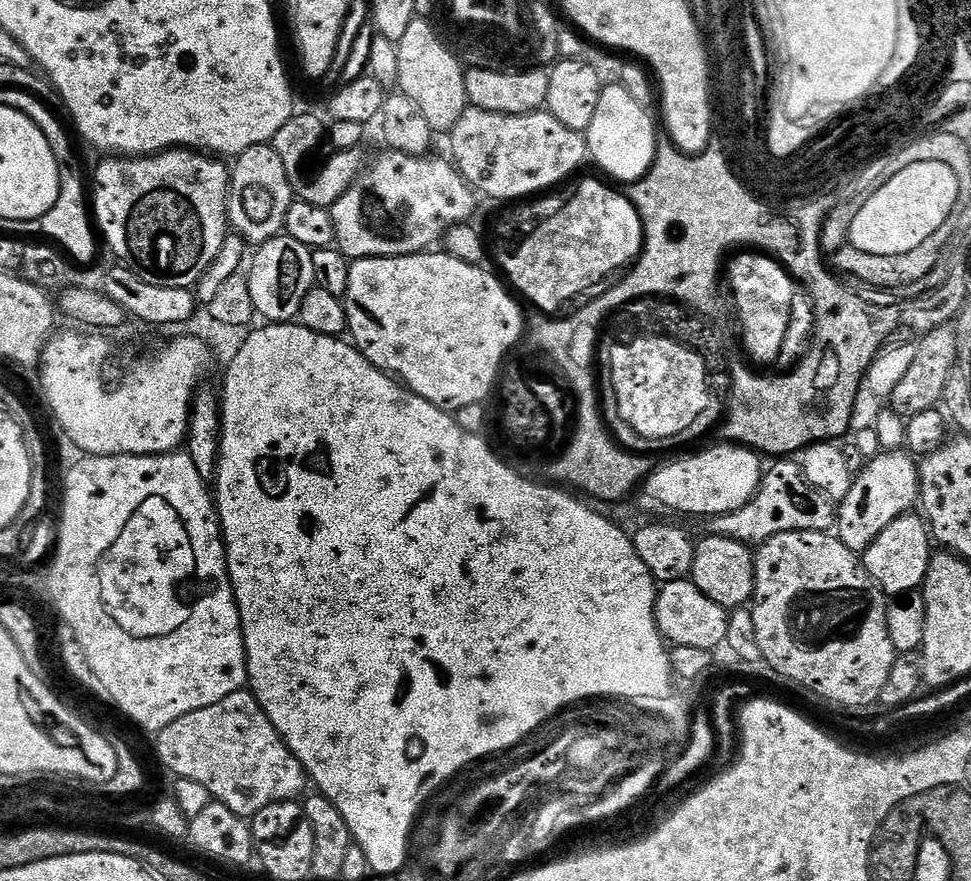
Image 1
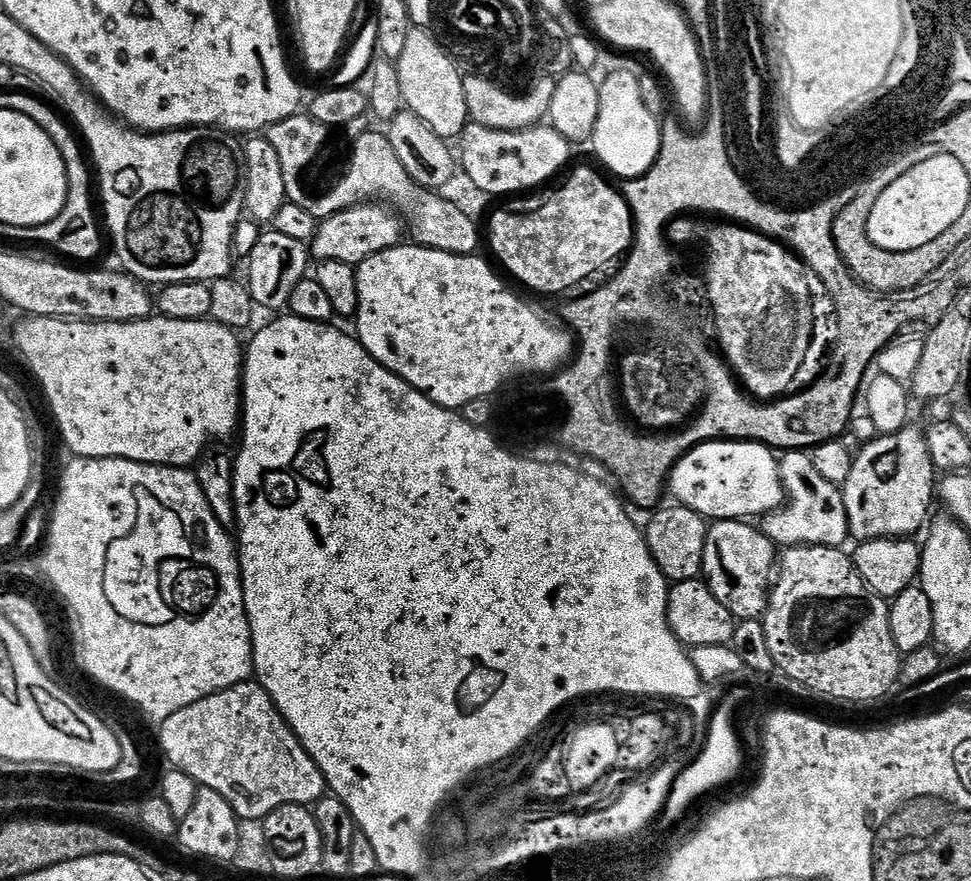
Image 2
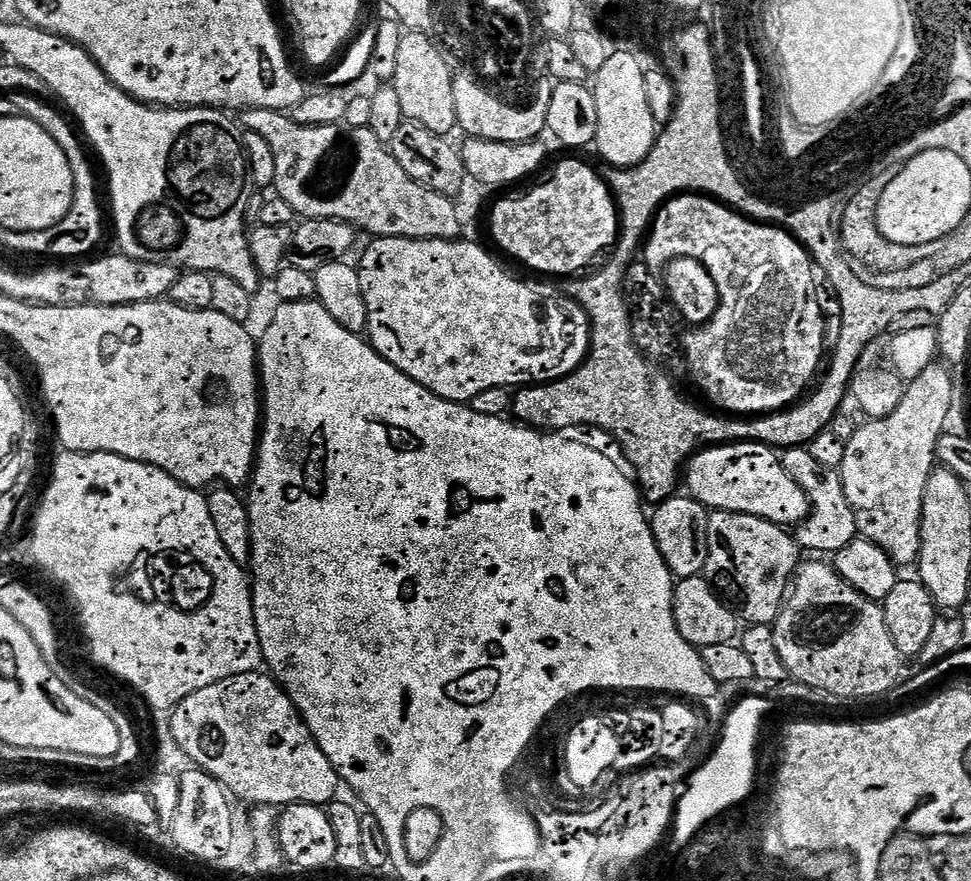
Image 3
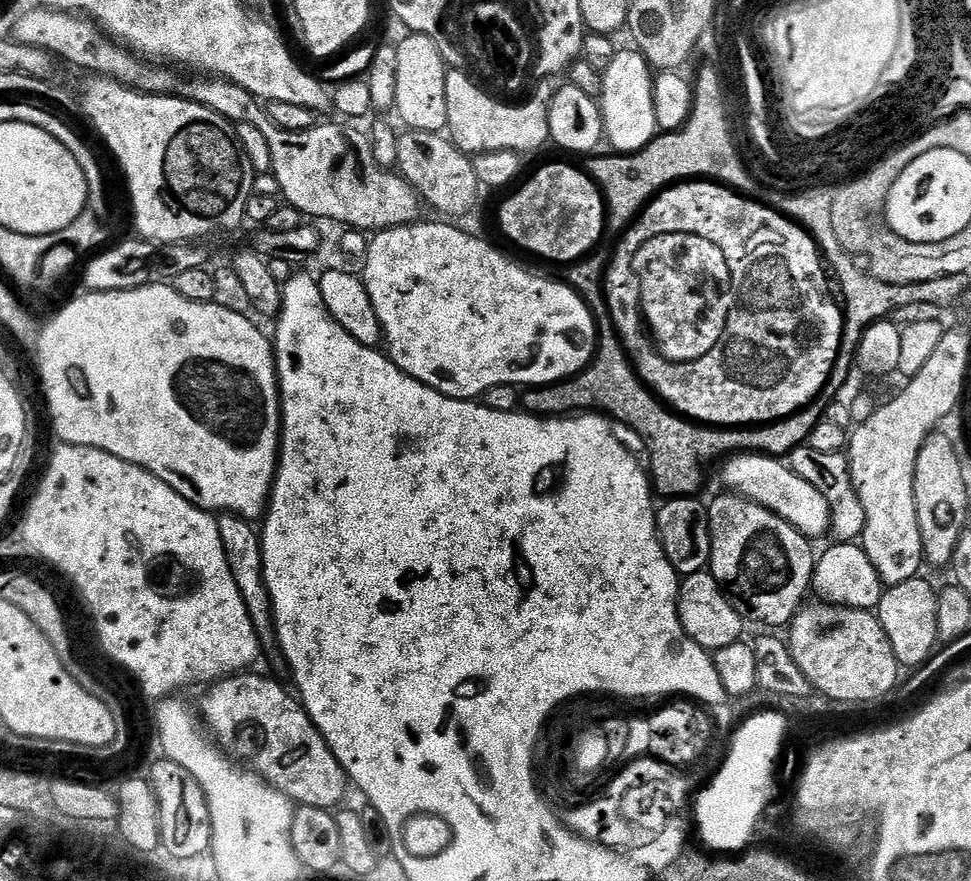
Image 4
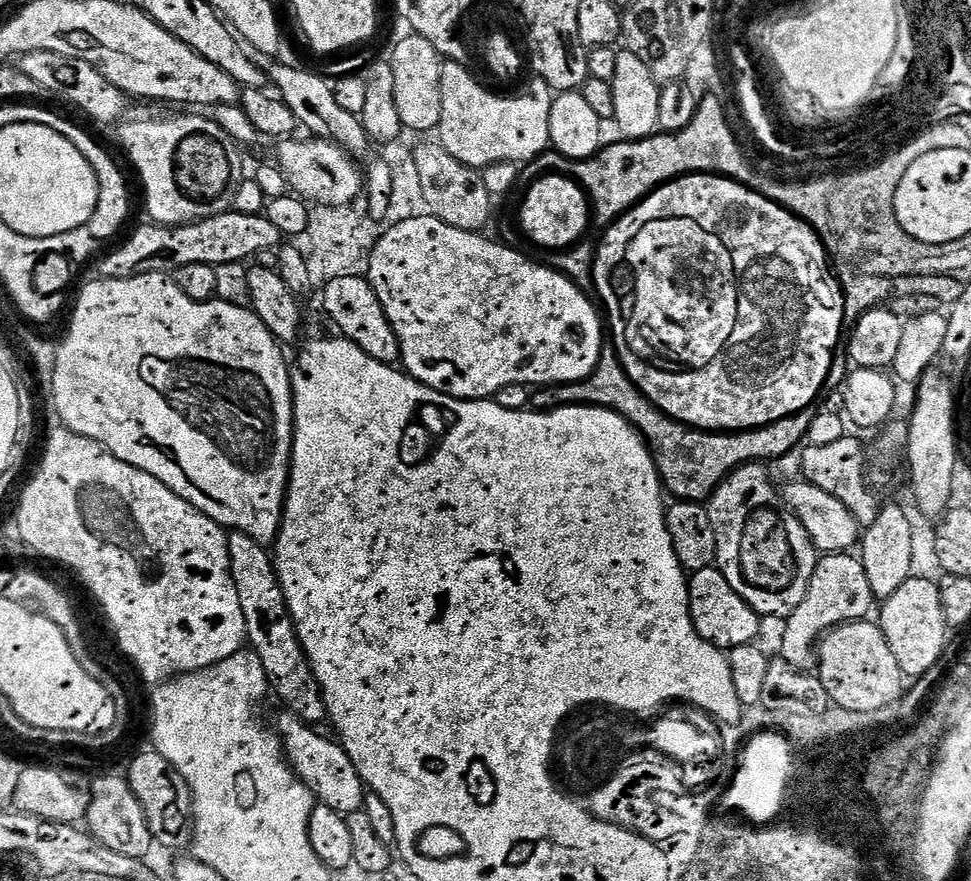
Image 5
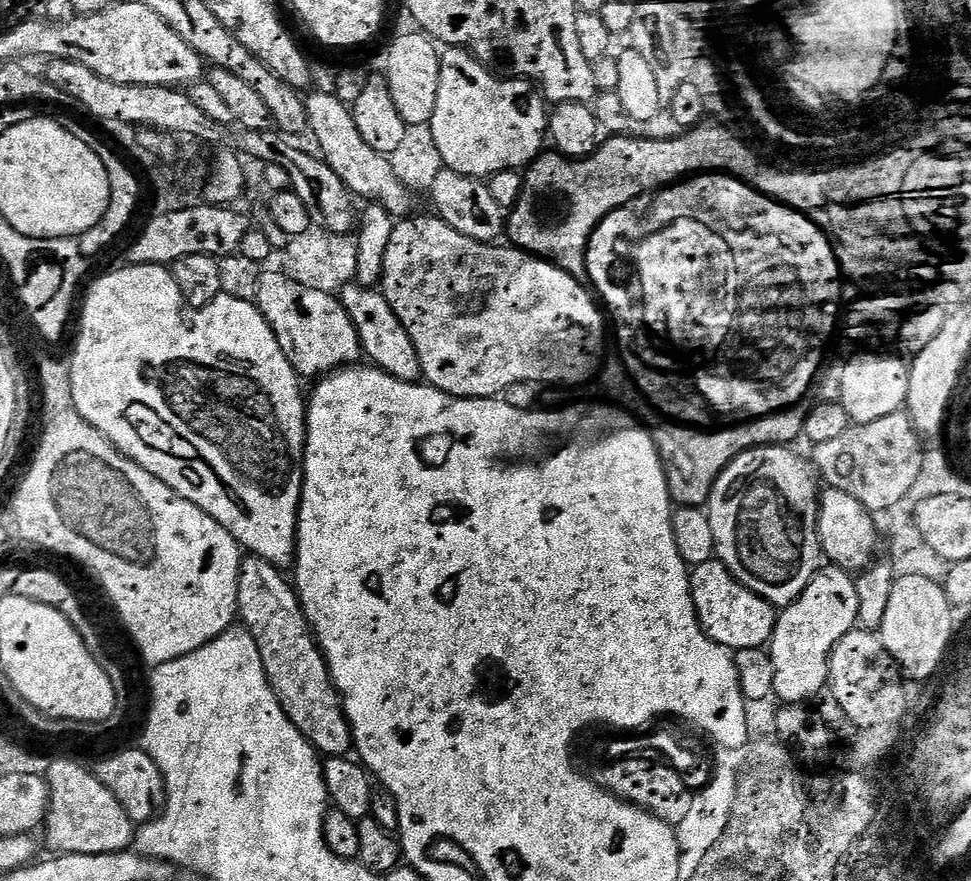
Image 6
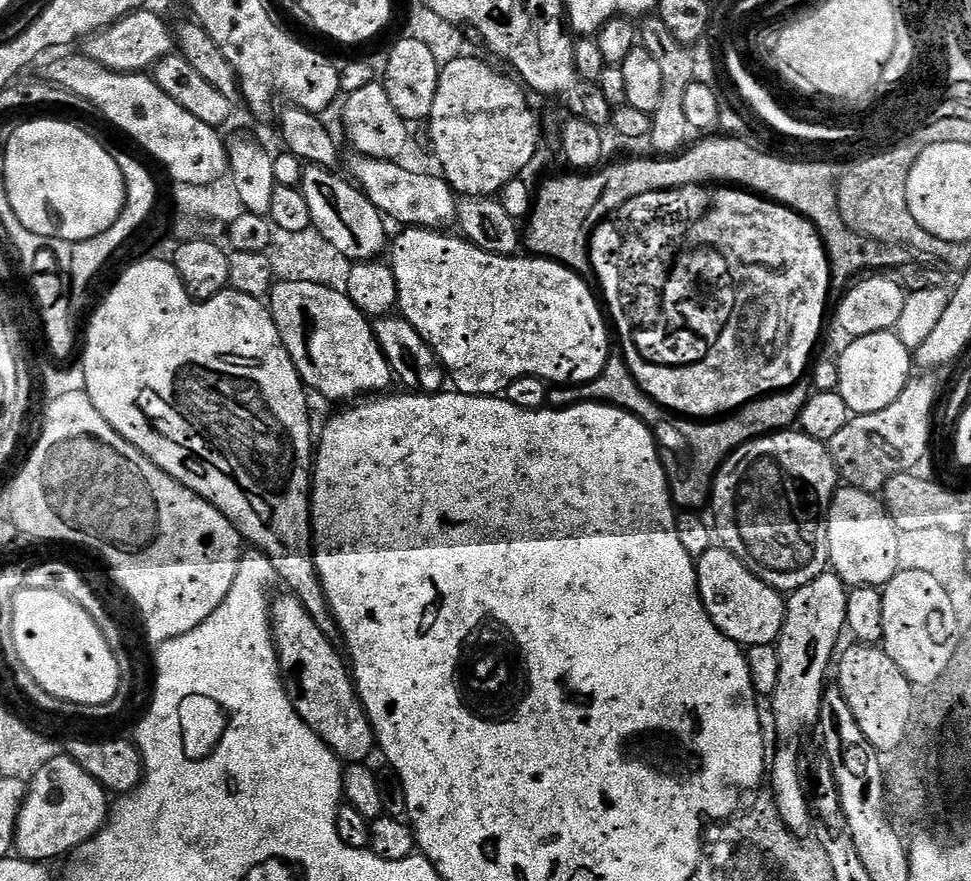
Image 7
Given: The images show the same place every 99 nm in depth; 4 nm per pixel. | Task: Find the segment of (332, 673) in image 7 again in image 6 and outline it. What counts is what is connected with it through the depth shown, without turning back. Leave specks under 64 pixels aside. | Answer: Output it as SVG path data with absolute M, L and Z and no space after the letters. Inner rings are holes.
M245 555L238 578L238 616L243 627L258 642L262 666L270 686L286 710L286 718L320 753L321 757L348 756L353 751L352 727L344 713L340 692L334 686L324 651L308 625L306 614L296 597L296 589L283 571L261 556Z

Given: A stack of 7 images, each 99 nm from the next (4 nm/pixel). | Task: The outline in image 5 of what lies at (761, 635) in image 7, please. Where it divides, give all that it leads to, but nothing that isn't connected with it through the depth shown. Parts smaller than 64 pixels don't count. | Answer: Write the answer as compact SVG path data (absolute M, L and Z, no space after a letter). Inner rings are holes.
M703 568L688 576L690 614L698 634L706 638L715 648L727 650L743 644L751 644L760 632L762 618L730 587L730 582L720 573L719 568Z

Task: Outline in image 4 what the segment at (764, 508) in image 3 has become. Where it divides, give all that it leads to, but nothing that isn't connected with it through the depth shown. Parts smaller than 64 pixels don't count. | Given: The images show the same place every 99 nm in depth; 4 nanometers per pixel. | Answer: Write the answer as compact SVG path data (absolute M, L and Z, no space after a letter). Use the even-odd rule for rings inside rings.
M737 454L723 461L720 480L729 493L744 496L750 502L778 514L794 530L798 530L810 542L819 536L827 537L832 527L832 515L826 498L806 478L794 474L783 459L763 454Z

